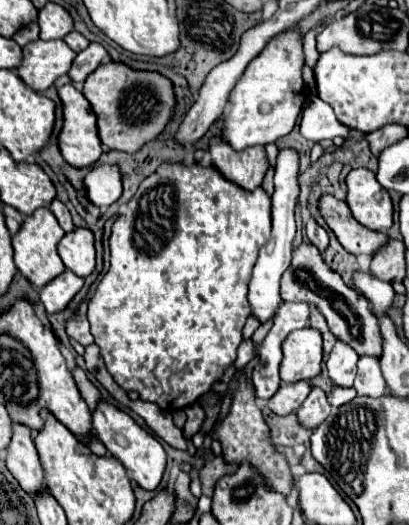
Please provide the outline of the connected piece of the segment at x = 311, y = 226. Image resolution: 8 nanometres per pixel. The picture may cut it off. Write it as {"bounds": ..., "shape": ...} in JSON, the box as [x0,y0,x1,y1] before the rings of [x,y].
{"bounds":[306,219,328,253],"shape":[[[314,219],[306,221],[306,237],[310,239],[312,245],[318,247],[320,253],[324,253],[328,249],[328,233]]]}

